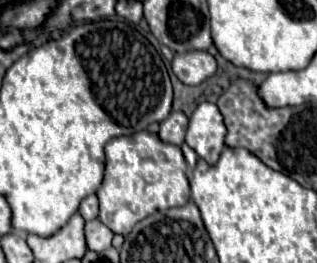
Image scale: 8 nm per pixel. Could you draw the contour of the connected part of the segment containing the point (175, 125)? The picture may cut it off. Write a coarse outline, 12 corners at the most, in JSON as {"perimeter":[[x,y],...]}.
{"perimeter":[[171,112],[159,136],[163,142],[181,146],[187,132],[187,116]]}

